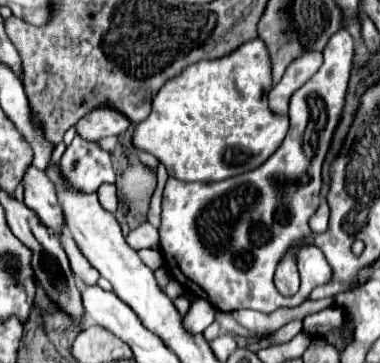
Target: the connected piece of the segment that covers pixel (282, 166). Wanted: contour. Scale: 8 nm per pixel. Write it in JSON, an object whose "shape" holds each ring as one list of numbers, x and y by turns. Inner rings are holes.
{"shape":[[336,32,324,48,324,64,320,66,320,70,312,76,310,82,306,82,302,88,298,88,292,94,290,112,288,112,290,116,288,136,284,138,282,146,260,168,214,184,186,184,174,180,172,176,168,178,162,196,162,226,159,228,159,242,165,265,170,268,170,273,180,284,192,290,192,294,206,298,214,308,222,312,248,308,248,310,258,310,268,314,282,306,288,308,300,306,316,286,326,284,330,280,332,270,324,258,324,252,316,244,310,244,306,240,312,234,308,224,310,216,314,216,314,212,320,206,322,164,330,148,332,136,342,120,346,88,352,70,352,56,354,56,352,36,348,32],[292,249,296,250,300,290,294,296,284,298,276,290,274,272,278,262,288,252,292,252]]}

